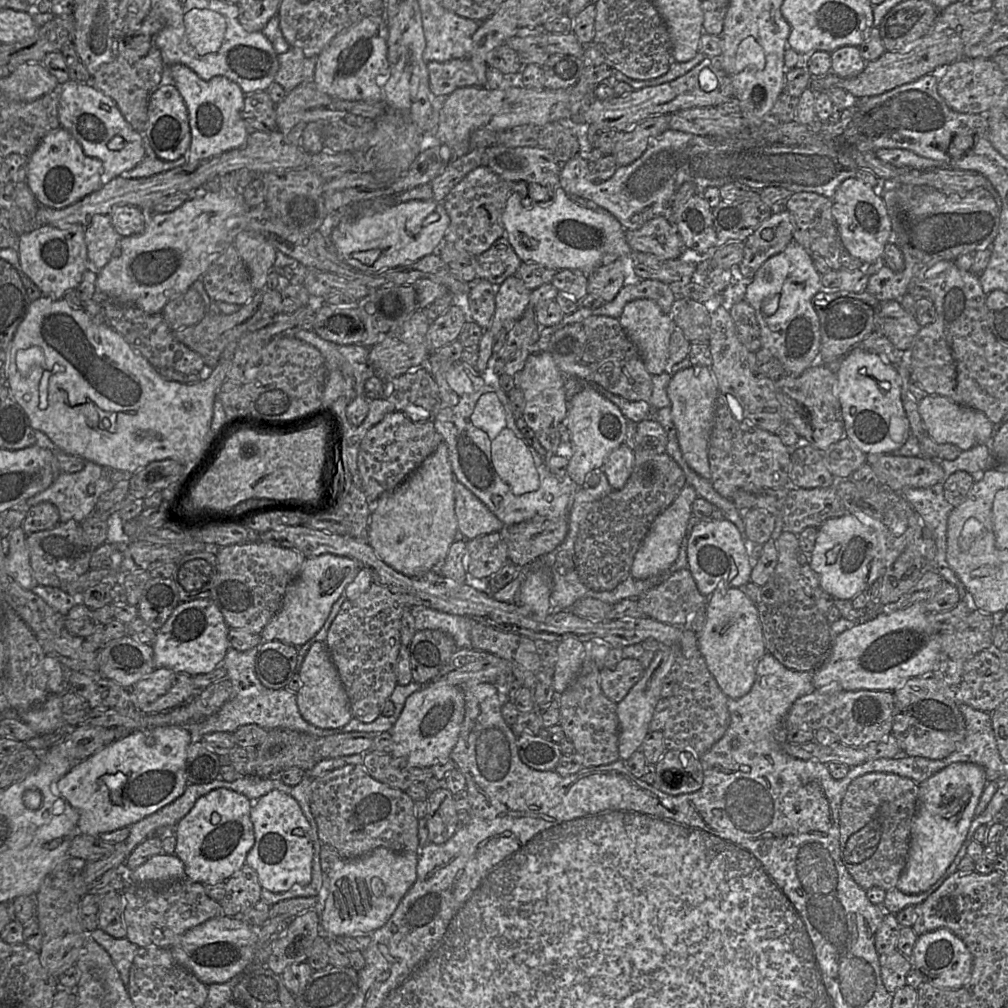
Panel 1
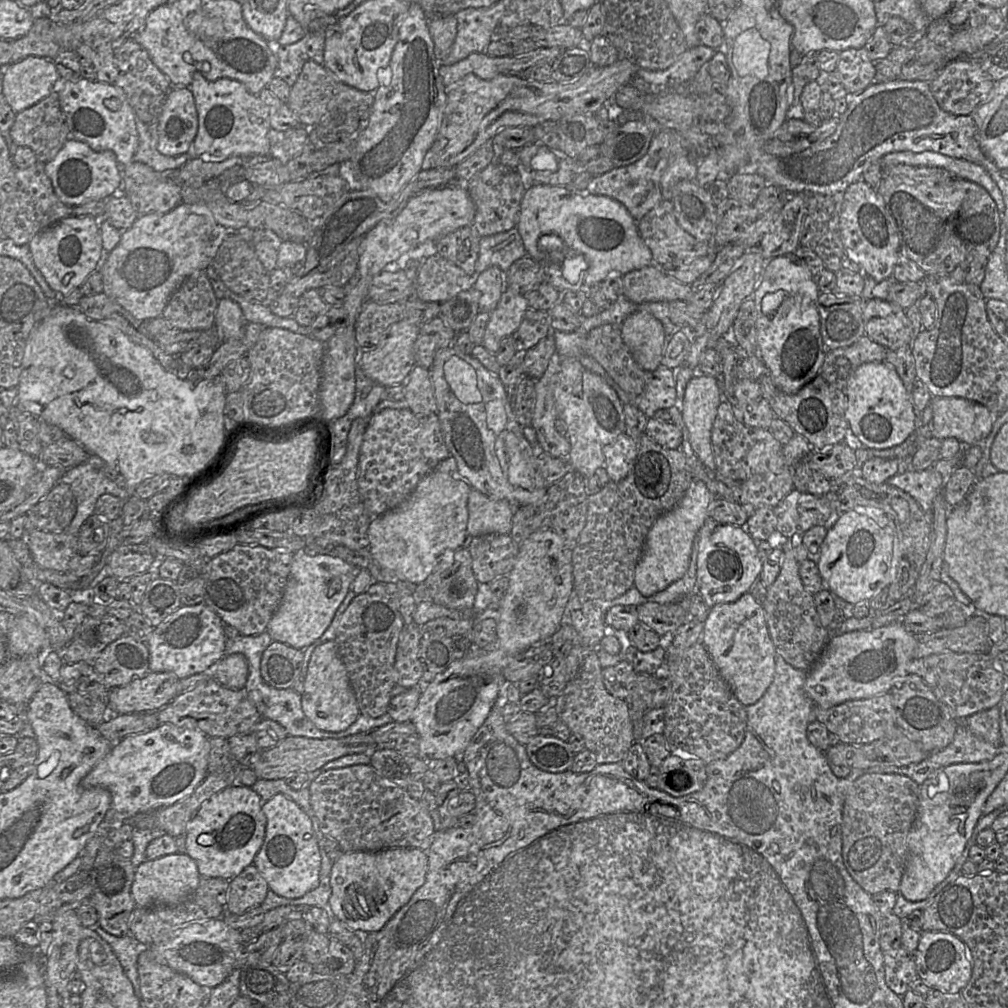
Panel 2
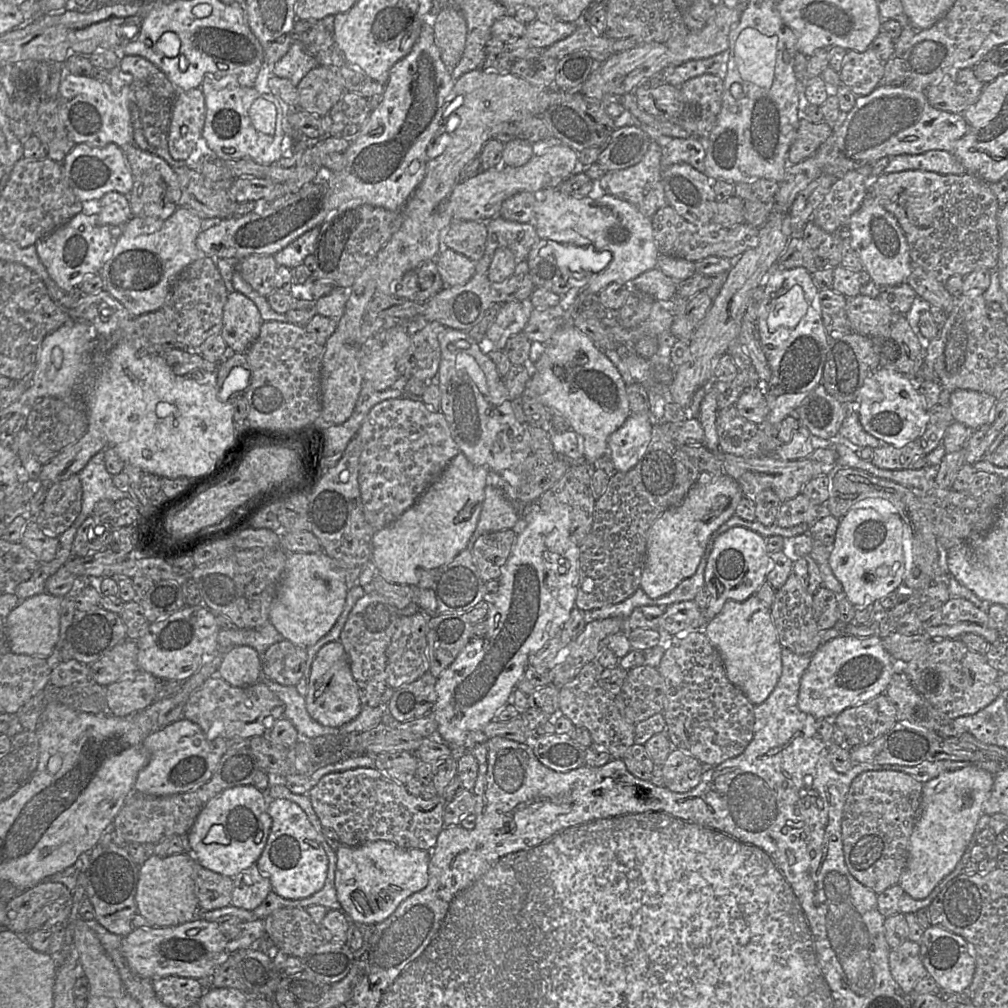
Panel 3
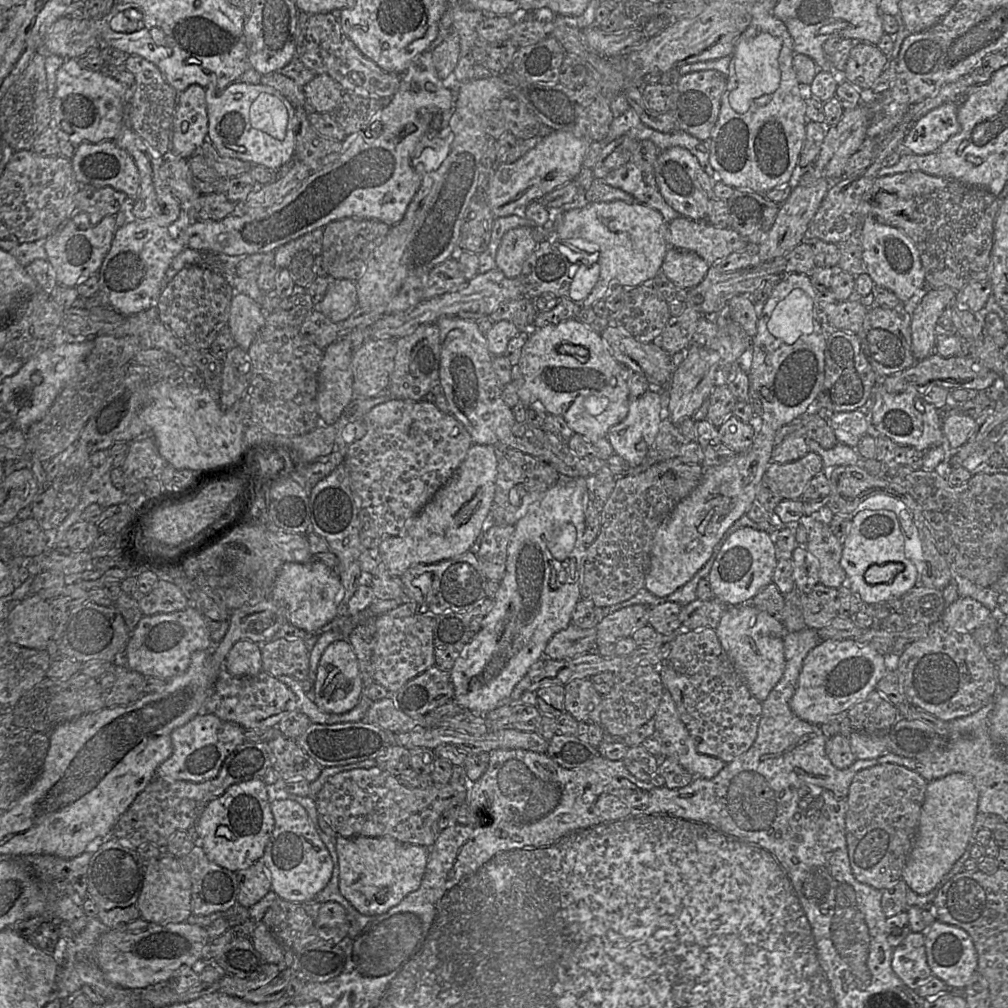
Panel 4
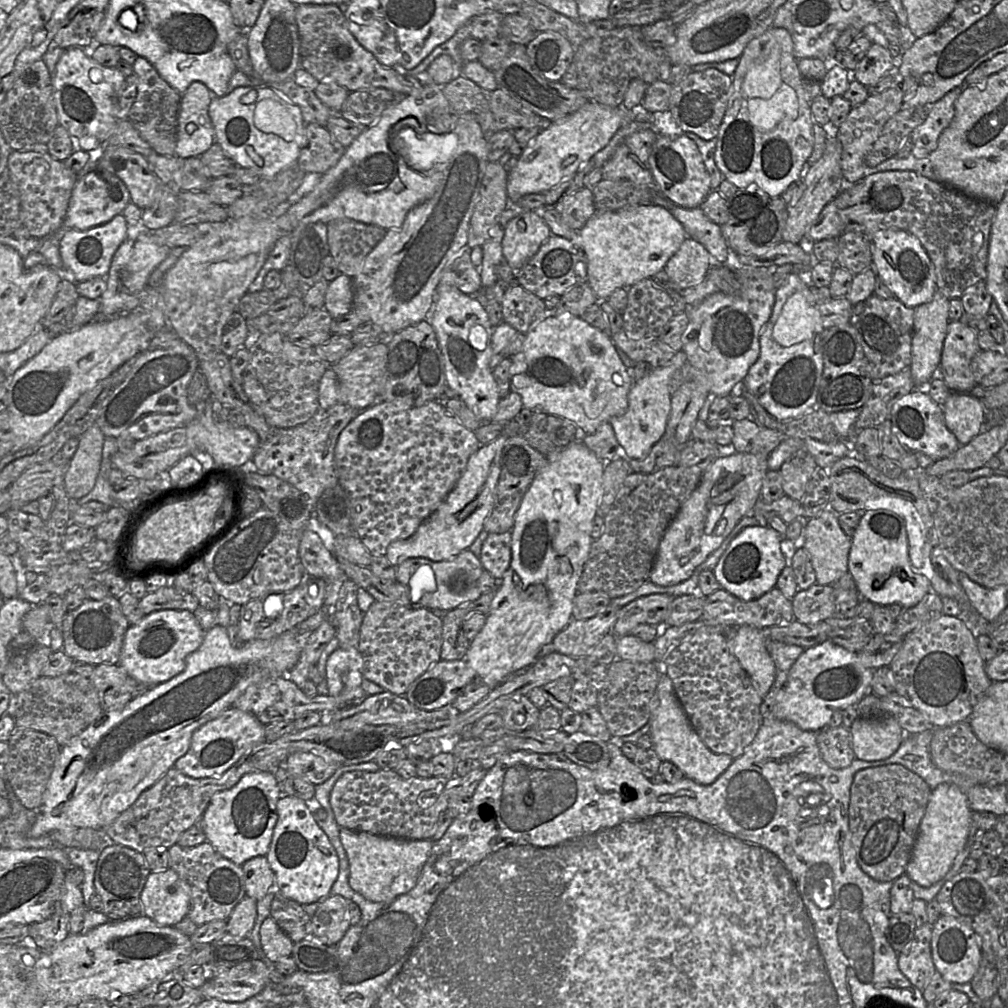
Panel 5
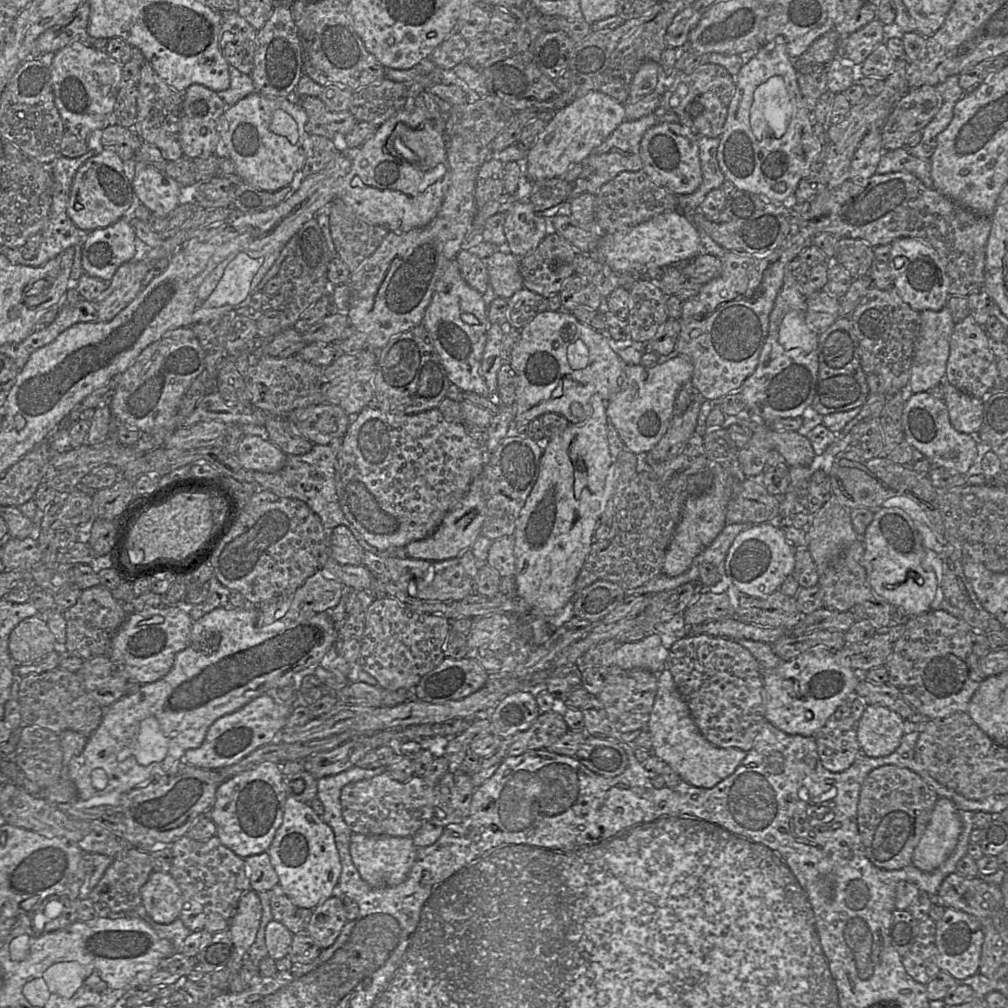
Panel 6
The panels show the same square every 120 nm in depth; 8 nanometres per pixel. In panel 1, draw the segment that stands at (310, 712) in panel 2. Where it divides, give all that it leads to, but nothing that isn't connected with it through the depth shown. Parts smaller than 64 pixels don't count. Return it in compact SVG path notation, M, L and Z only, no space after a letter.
M326 641L312 645L304 659L300 677L301 688L296 696L299 711L304 720L318 728L340 729L353 719L350 700Z

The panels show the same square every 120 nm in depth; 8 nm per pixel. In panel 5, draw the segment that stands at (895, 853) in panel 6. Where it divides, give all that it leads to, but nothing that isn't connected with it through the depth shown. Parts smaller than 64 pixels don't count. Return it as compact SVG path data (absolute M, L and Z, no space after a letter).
M901 764L859 770L850 790L849 829L860 868L878 882L894 882L906 873L932 789Z

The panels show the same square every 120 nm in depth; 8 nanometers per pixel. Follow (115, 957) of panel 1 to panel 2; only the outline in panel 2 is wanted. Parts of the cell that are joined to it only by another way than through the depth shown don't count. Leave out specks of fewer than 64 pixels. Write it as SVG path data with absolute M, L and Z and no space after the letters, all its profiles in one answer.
M98 924L88 928L95 931L112 948L123 968L125 975L133 986L135 995L140 999L137 960L140 952L146 946L143 946L130 934L123 937L111 935L103 930Z

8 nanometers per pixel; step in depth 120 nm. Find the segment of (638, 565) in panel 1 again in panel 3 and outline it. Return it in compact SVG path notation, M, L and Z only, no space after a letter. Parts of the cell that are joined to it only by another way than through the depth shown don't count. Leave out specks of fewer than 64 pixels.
M700 472L683 501L666 510L650 527L640 588L651 599L656 599L669 594L682 580L691 577L699 566L711 535L735 515L743 497L740 485L731 476Z

